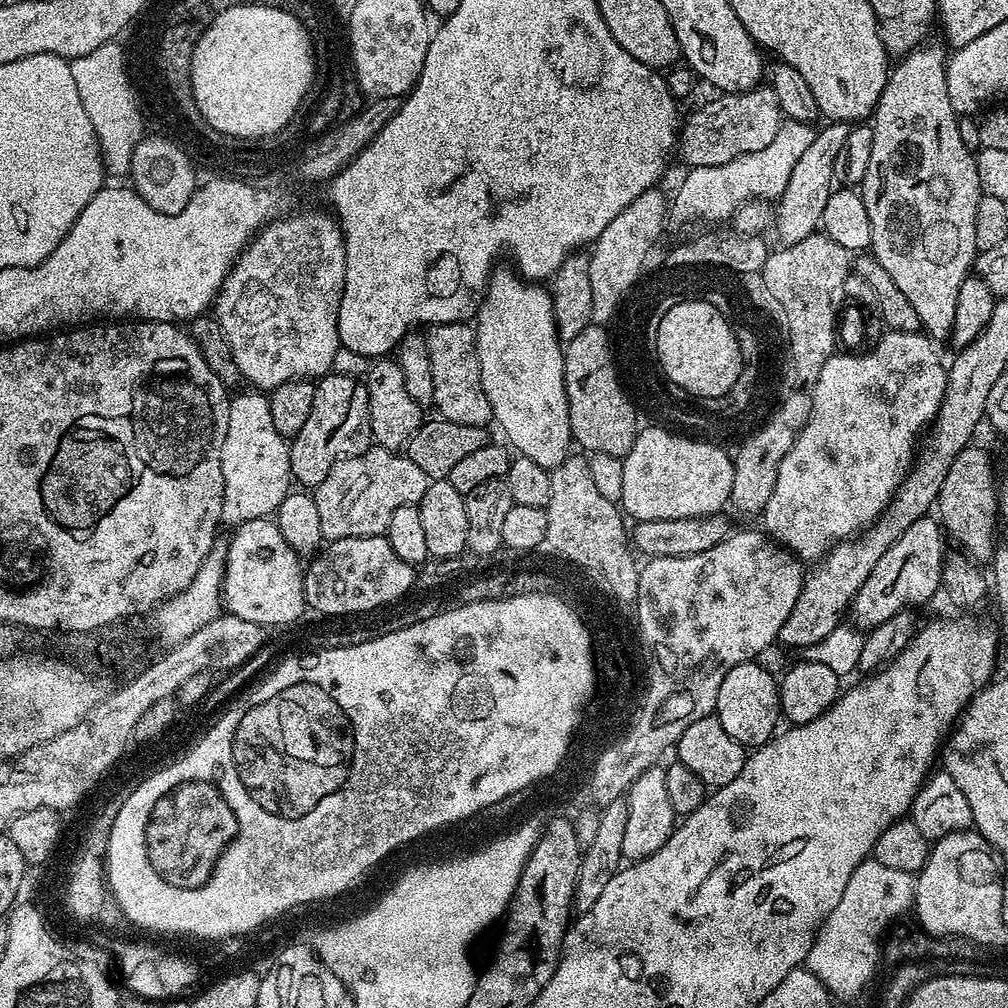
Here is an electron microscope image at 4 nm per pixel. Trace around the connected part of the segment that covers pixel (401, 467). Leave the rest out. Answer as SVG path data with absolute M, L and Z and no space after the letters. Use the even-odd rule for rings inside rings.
M373 446L357 456L344 457L314 489L323 539L385 535L394 510L407 504L419 505L429 483L428 476L410 462L407 454L391 448Z

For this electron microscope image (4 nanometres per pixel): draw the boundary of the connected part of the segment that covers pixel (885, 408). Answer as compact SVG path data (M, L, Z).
M923 331L885 333L869 352L861 356L834 354L822 366L810 388L812 413L778 466L778 482L774 482L774 494L770 494L770 502L764 507L762 528L801 561L815 562L832 545L859 536L887 509L914 459L918 437L936 419L942 406L948 373L945 361L940 361L936 353L937 345Z

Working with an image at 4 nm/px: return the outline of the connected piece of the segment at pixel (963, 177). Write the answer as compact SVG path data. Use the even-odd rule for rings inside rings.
M933 42L925 43L923 46L912 49L907 56L899 61L900 64L891 69L888 81L882 90L882 94L876 103L876 111L871 117L870 123L874 134L874 147L870 149L870 162L866 166L866 178L858 185L860 197L866 206L866 215L870 217L870 234L872 235L871 255L882 262L886 274L894 278L894 286L902 290L903 296L908 299L910 306L918 313L920 327L933 341L947 341L952 334L952 323L954 322L954 309L958 303L958 290L962 282L974 268L974 261L978 255L978 249L974 242L974 214L978 214L978 202L982 195L980 183L978 182L978 170L976 169L976 157L974 152L966 148L959 134L958 114L954 106L950 106L950 94L946 90L946 52L943 52Z

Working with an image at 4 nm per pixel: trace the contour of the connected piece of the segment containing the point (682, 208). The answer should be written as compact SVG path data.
M785 119L774 142L754 154L742 154L722 166L698 166L685 171L684 181L676 188L676 197L670 200L670 220L676 224L688 224L691 220L724 220L731 221L736 211L752 200L775 202L780 199L786 182L798 157L814 142L817 129L812 124L803 124L797 120Z

